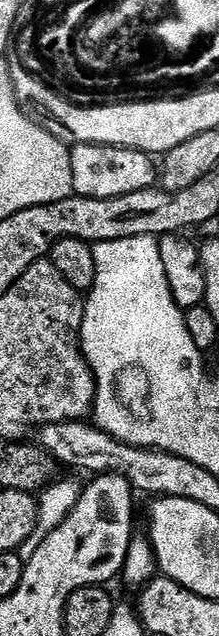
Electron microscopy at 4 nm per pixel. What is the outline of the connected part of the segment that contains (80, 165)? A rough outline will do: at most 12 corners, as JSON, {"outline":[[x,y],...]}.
{"outline":[[70,146],[74,194],[128,196],[160,178],[143,150]]}

